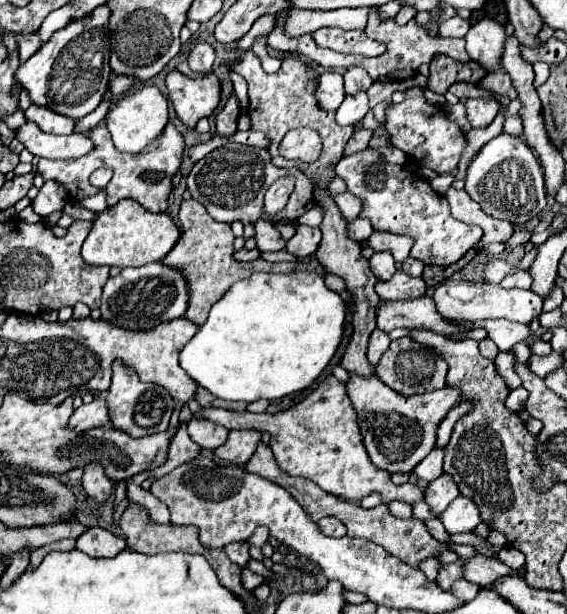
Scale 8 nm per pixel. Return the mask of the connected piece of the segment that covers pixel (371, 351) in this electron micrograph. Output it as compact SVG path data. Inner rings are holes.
M374 329L374 333L370 335L370 345L368 345L368 361L376 365L388 347L390 347L390 337L384 331Z

